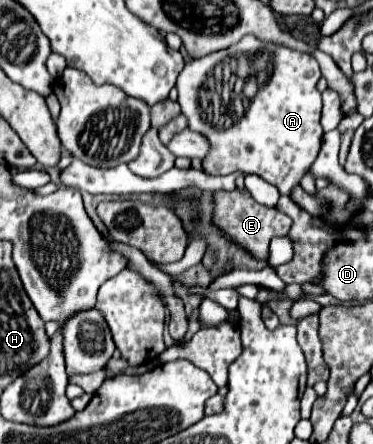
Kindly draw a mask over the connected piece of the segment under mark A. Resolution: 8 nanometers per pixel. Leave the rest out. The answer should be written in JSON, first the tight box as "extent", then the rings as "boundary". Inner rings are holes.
{"extent":[176,35,324,196],"boundary":[[[252,35],[243,37],[239,43],[225,50],[190,60],[180,72],[176,88],[178,88],[178,104],[182,108],[182,114],[188,118],[188,128],[202,134],[210,142],[210,152],[202,160],[202,170],[210,176],[226,176],[232,172],[242,172],[244,176],[256,174],[266,182],[274,184],[280,190],[280,194],[288,196],[290,188],[298,186],[302,176],[310,170],[322,146],[324,136],[324,130],[320,126],[322,98],[320,92],[316,90],[320,76],[322,76],[320,66],[314,56],[298,54],[288,46],[268,44]],[[263,50],[271,54],[274,72],[250,102],[246,116],[238,124],[234,124],[234,128],[226,128],[226,132],[210,128],[210,124],[201,117],[198,96],[210,70],[226,56],[242,53],[254,55]]]}

